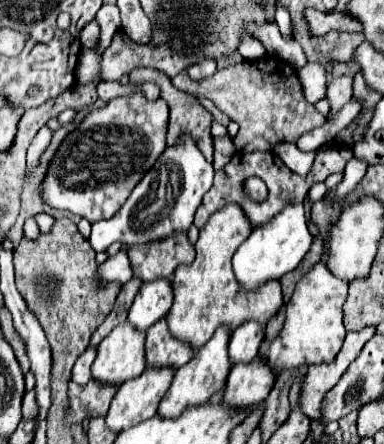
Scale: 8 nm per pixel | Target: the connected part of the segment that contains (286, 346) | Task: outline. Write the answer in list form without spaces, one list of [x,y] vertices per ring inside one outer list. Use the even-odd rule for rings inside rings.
[[[324,261],[316,263],[296,285],[294,295],[286,307],[286,323],[280,335],[270,343],[268,365],[284,371],[294,367],[306,367],[312,363],[330,363],[338,355],[346,329],[342,325],[342,303],[348,295],[348,283],[334,277]]]

